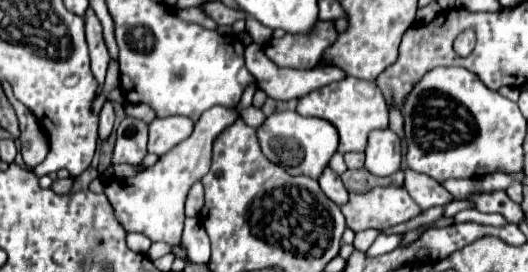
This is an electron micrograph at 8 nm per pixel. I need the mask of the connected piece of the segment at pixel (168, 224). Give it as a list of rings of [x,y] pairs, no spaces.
[[[214,106],[214,110],[206,110],[202,118],[196,122],[194,134],[174,146],[168,154],[160,156],[160,160],[138,172],[130,178],[114,178],[106,184],[104,194],[108,202],[112,204],[114,216],[118,216],[118,222],[122,222],[122,228],[130,232],[138,232],[148,236],[152,242],[166,242],[170,246],[180,244],[182,228],[184,228],[184,202],[188,196],[188,190],[194,182],[200,182],[202,176],[210,170],[212,162],[212,144],[226,130],[238,120],[238,112],[226,110],[226,106]]]

